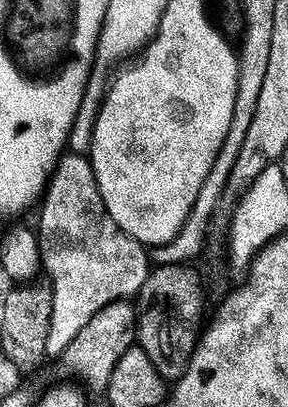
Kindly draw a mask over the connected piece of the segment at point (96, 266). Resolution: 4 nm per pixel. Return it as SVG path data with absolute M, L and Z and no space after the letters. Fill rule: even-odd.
M72 152L62 153L57 159L57 167L53 170L52 177L49 178L48 187L43 195L45 207L41 210L41 230L39 228L39 238L43 243L43 254L46 259L53 261L53 307L51 308L51 330L47 332L46 355L60 356L63 348L75 340L79 328L95 316L108 304L108 302L119 302L132 299L141 291L143 280L147 280L151 269L151 258L147 255L146 247L142 246L107 212L103 204L103 196L99 196L99 188L95 180L93 163L84 154Z

